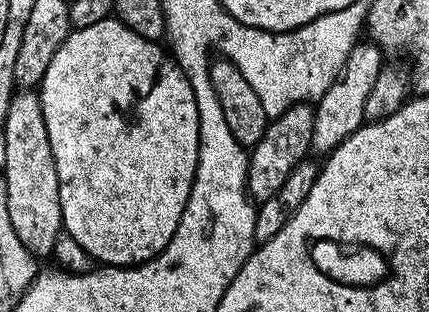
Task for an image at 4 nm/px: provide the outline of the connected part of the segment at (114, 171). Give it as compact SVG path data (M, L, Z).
M110 18L70 31L43 74L39 95L59 174L64 231L101 266L128 268L154 260L183 218L199 162L198 107L183 70L158 41L139 38Z

